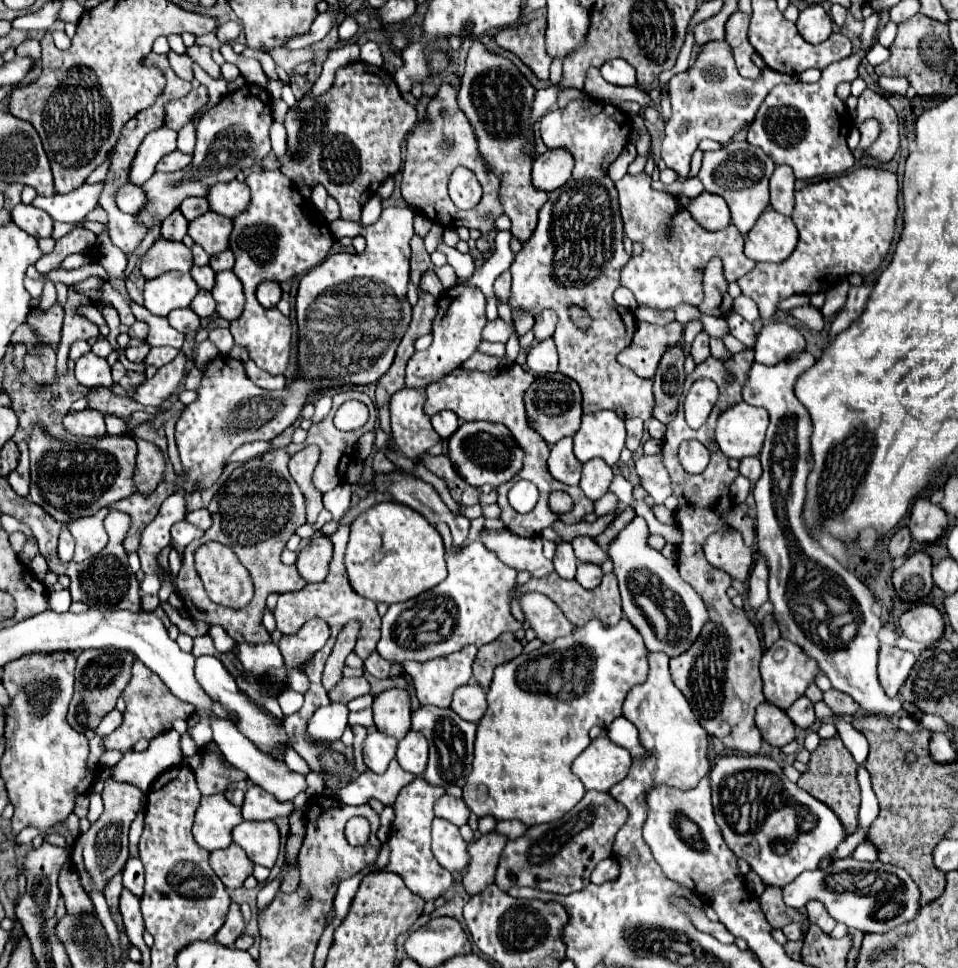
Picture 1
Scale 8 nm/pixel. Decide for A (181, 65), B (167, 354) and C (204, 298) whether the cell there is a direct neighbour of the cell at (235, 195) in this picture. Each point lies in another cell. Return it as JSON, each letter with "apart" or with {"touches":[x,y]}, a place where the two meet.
{"A":"apart","B":"apart","C":"apart"}

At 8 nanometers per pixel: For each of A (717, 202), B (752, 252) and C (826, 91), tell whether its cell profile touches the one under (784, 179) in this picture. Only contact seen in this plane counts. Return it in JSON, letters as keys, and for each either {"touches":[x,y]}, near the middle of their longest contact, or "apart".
{"A":"apart","B":{"touches":[780,213]},"C":{"touches":[790,168]}}

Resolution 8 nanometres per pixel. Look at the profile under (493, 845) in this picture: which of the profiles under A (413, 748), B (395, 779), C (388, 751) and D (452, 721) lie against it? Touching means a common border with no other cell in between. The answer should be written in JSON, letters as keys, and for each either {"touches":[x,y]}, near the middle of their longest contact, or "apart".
{"A":"apart","B":"apart","C":"apart","D":"apart"}

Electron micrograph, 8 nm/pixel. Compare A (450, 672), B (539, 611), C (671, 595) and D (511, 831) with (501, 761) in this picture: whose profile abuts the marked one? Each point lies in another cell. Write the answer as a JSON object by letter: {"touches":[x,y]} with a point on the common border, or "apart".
{"A":"apart","B":{"touches":[559,636]},"C":{"touches":[638,632]},"D":{"touches":[514,819]}}

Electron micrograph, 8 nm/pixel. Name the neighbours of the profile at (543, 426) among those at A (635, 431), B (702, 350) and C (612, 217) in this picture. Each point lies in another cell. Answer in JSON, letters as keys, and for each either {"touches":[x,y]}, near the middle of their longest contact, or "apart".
{"A":"apart","B":"apart","C":{"touches":[578,386]}}

